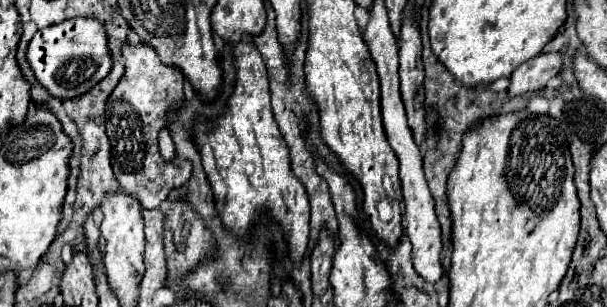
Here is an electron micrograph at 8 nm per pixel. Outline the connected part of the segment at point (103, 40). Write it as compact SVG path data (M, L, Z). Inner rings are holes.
M89 17L65 19L57 25L39 29L29 47L27 63L33 69L37 81L57 99L71 99L87 93L107 71L111 71L111 57L107 51L107 35L99 21Z

